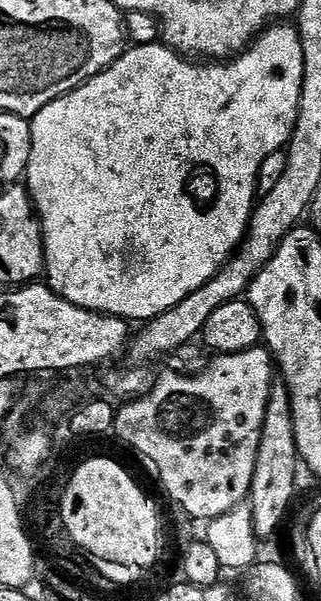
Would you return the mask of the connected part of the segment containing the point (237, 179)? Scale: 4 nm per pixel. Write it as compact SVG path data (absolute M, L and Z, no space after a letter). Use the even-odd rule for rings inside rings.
M273 23L244 53L238 53L224 63L198 63L186 59L164 43L133 45L126 48L124 55L111 63L111 67L92 77L86 85L47 103L43 111L31 118L31 155L24 180L33 198L33 207L41 218L41 233L45 236L45 273L49 288L84 309L124 317L133 323L151 321L163 311L183 303L187 295L199 291L199 287L208 283L229 262L229 258L241 248L247 237L255 214L255 202L259 197L257 180L263 159L267 159L267 155L282 152L297 127L304 66L303 43L297 34L296 24Z

